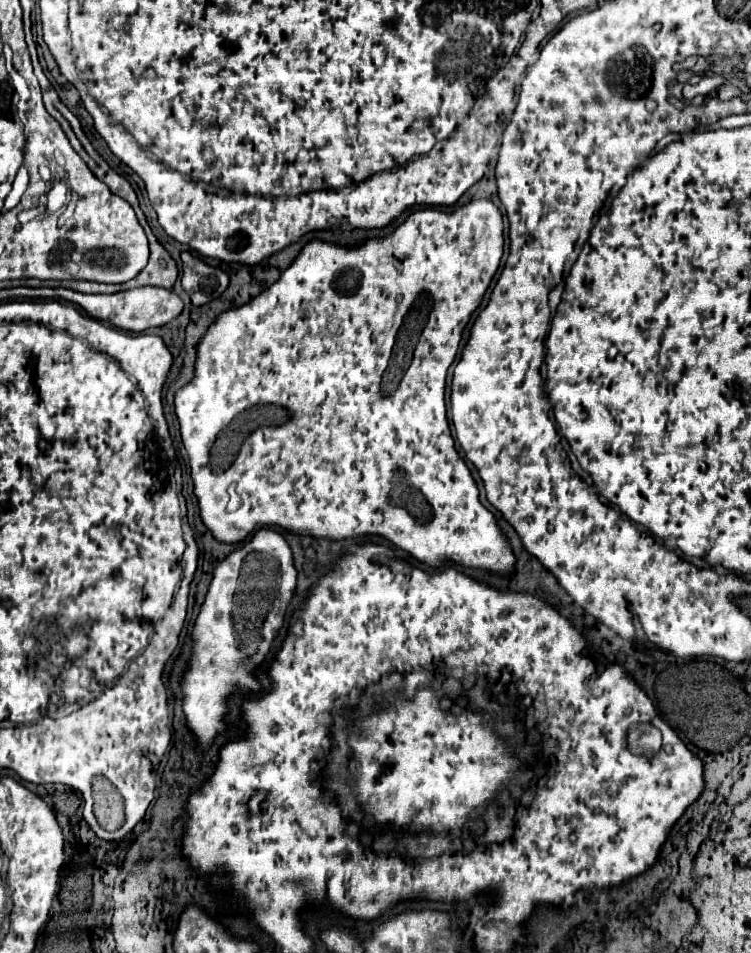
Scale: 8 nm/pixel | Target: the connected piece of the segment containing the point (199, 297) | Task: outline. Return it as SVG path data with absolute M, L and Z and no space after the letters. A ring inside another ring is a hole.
M181 253L183 261L183 289L189 293L191 303L201 307L213 299L217 299L227 289L227 275L221 269L215 269L191 253Z

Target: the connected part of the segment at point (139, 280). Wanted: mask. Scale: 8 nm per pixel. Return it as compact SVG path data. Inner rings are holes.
M149 243L149 247L151 247L149 265L133 281L127 281L121 285L95 283L95 293L115 293L115 291L125 291L125 289L143 287L143 285L171 289L178 277L178 268L173 257L159 243Z

